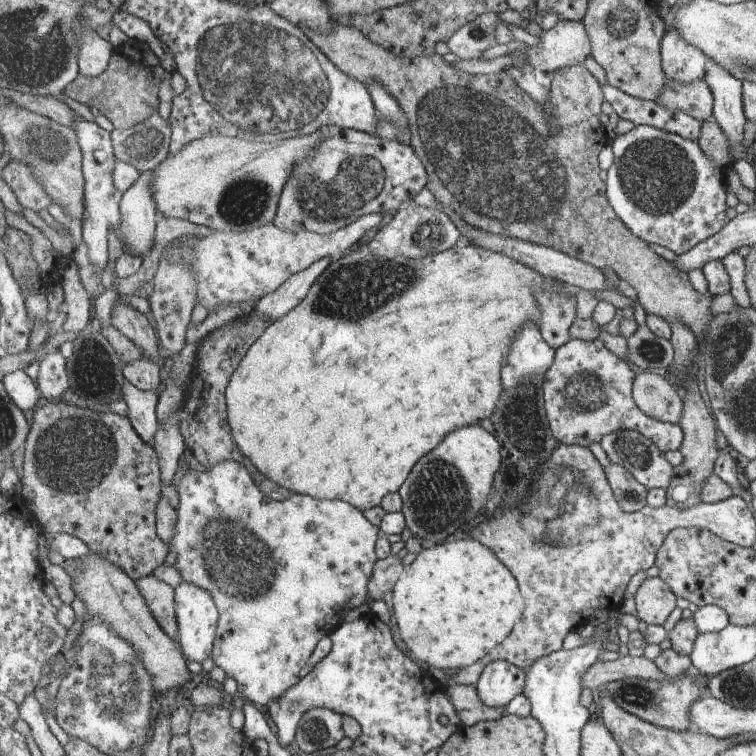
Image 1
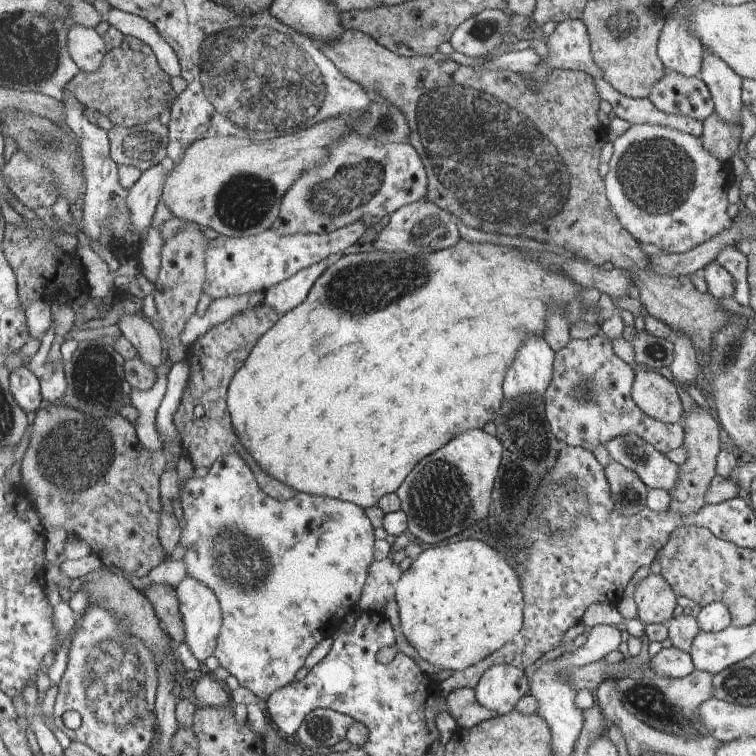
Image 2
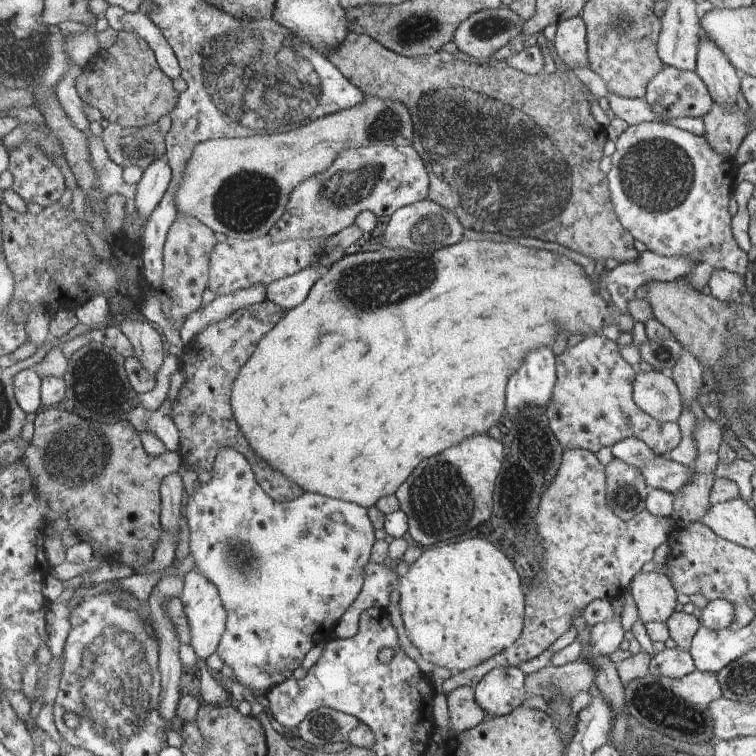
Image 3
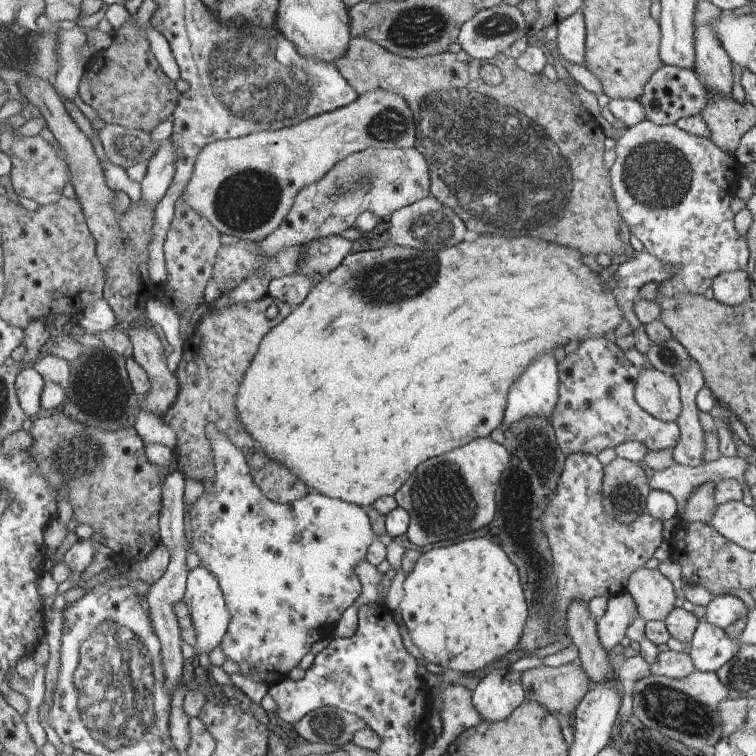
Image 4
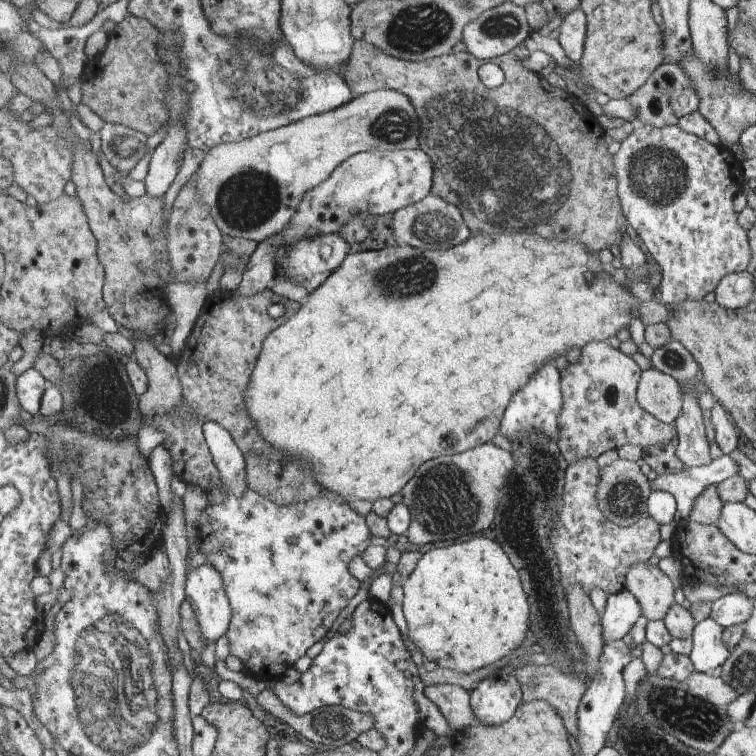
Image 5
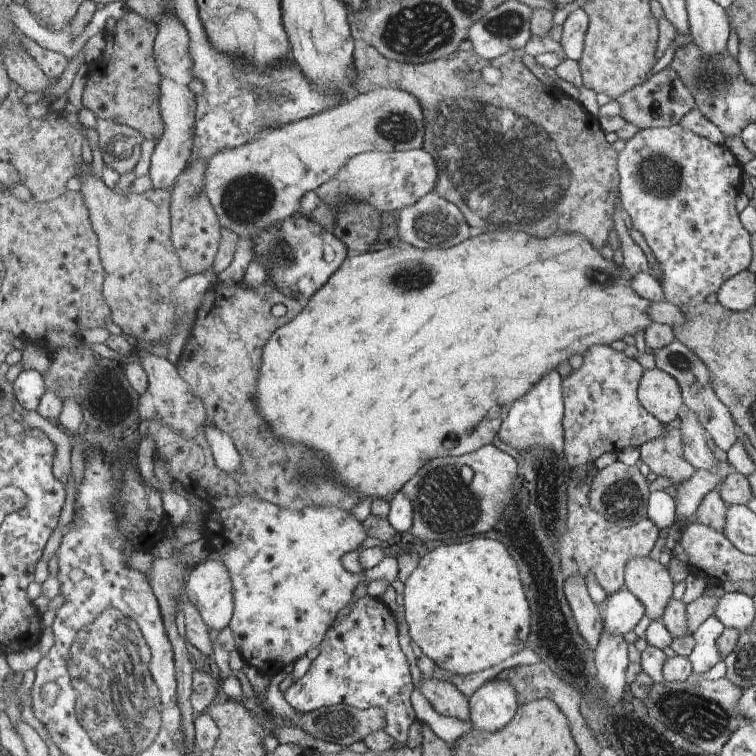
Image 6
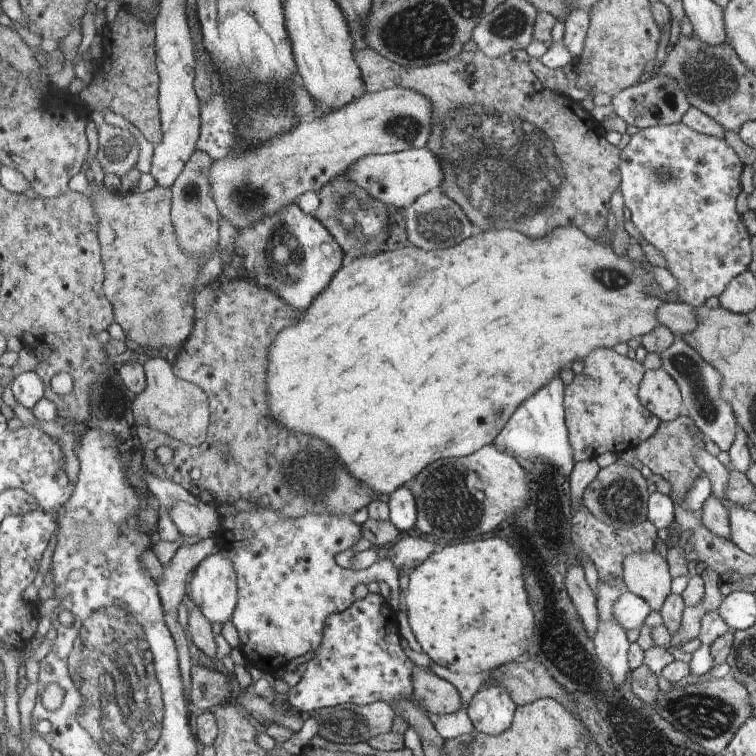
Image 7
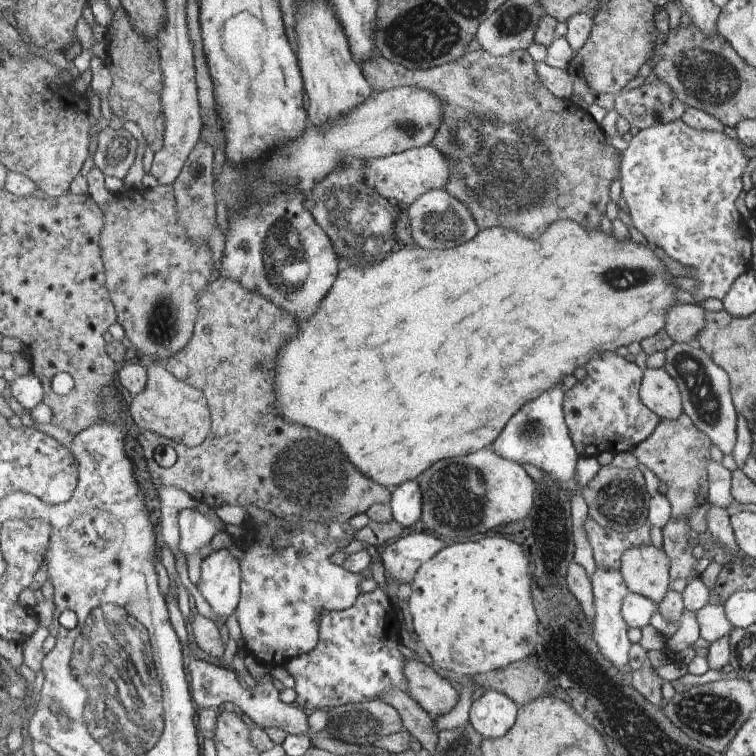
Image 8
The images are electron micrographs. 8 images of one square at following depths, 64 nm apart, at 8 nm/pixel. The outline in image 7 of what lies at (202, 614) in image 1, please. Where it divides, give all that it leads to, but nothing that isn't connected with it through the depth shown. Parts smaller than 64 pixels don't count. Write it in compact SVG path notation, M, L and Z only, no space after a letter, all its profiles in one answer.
M226 551L211 554L209 558L200 562L189 584L194 604L202 609L207 620L211 620L211 624L225 624L234 618L239 604L238 573L235 570L235 562Z

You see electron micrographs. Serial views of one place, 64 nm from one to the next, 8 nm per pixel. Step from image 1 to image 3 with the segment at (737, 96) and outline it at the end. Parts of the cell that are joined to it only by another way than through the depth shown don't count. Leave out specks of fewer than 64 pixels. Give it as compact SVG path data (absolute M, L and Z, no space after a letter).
M704 32L699 42L696 72L707 85L714 102L722 106L735 104L735 96L740 88L740 78L735 75L735 69L729 64L727 56Z

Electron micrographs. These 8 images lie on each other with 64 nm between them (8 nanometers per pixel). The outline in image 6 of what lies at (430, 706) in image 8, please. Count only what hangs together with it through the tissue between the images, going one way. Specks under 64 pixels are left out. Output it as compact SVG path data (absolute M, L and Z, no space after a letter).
M422 675L420 692L437 713L471 721L470 699L451 681Z

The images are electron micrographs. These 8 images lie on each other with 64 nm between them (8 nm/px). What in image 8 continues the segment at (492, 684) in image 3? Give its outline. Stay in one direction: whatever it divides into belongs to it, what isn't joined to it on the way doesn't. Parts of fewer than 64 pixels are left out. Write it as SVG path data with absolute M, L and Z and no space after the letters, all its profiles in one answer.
M488 690L474 700L469 721L484 738L503 738L515 726L520 710L510 696Z

